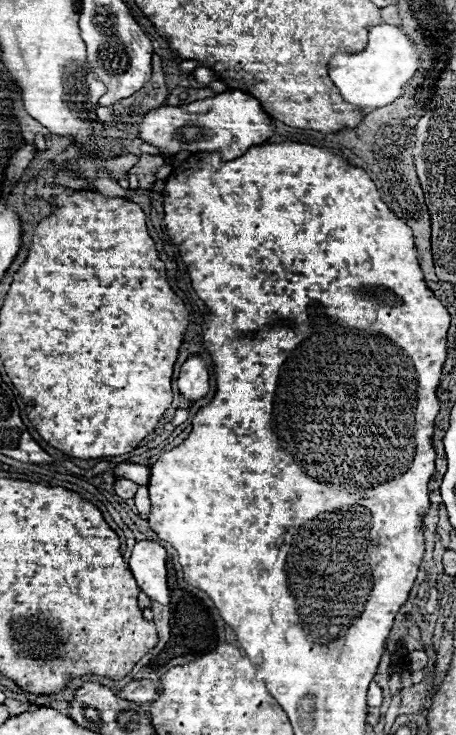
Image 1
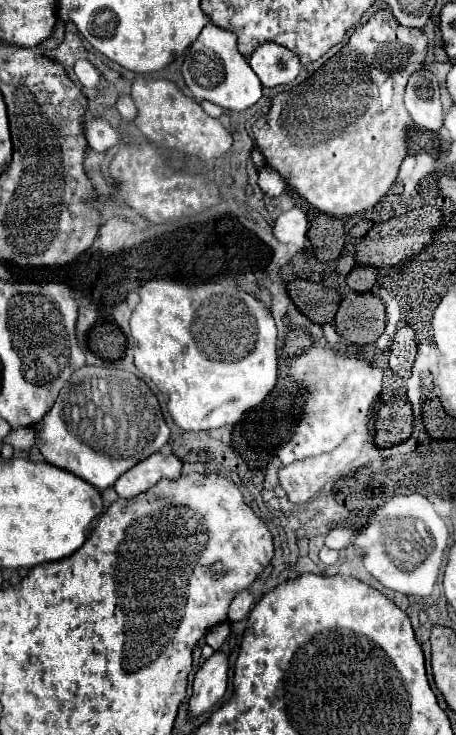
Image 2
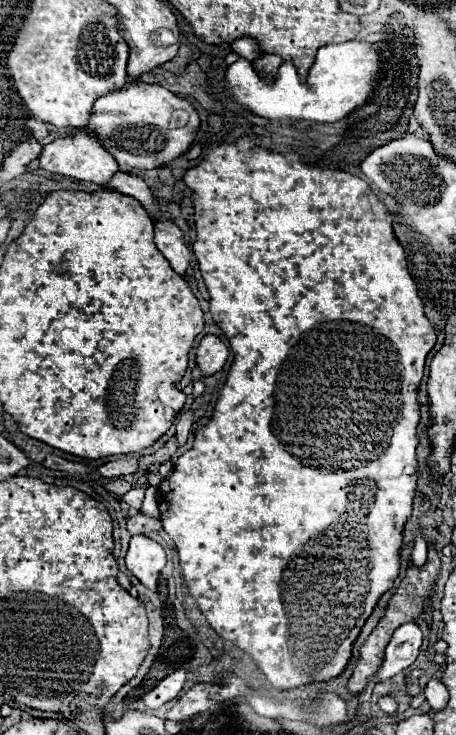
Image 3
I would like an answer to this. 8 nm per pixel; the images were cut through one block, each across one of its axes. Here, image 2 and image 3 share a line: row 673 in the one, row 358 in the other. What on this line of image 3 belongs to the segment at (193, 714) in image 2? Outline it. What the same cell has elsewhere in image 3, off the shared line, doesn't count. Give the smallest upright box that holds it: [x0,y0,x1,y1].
[196,334,230,376]

